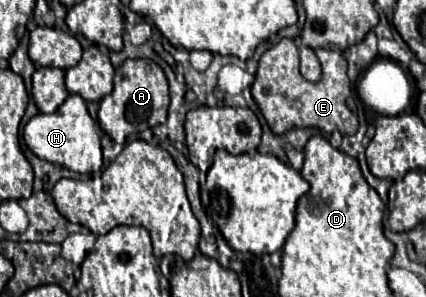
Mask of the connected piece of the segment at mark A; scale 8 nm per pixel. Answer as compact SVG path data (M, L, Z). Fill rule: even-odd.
M137 58L137 60L125 60L117 72L115 72L115 88L111 94L107 94L99 103L99 124L103 126L103 132L109 134L115 142L125 144L125 140L131 134L143 132L147 128L153 128L157 124L163 124L167 120L167 108L169 108L169 86L165 72L161 70L159 64L147 58Z

